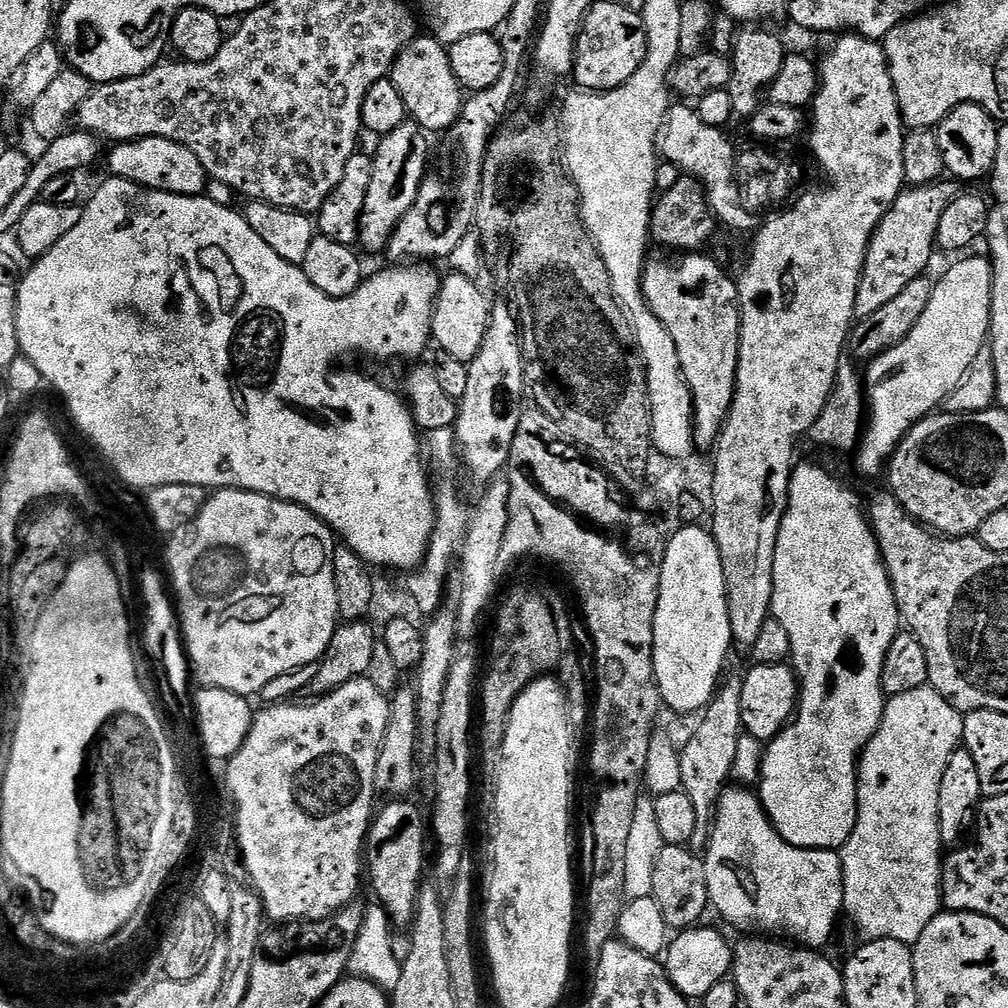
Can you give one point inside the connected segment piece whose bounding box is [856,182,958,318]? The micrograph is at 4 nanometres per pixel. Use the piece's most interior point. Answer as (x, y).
(910, 227)

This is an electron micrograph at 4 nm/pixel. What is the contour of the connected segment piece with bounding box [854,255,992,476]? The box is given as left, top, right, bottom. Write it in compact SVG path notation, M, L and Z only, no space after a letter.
M983 255L973 260L960 260L944 277L935 281L930 306L926 314L918 318L918 326L898 346L883 352L867 365L866 372L866 427L863 429L858 447L855 449L856 464L864 476L876 476L885 471L885 461L900 447L904 436L924 417L933 415L943 405L944 399L964 381L974 358L985 351L990 340L992 311L990 290L992 289L992 265Z

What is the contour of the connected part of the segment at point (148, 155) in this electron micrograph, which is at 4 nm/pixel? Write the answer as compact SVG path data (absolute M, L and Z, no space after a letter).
M142 138L129 140L115 145L112 153L107 153L108 168L117 180L129 180L143 188L152 188L156 192L169 192L179 196L198 196L207 189L208 171L194 158L186 146L166 138Z

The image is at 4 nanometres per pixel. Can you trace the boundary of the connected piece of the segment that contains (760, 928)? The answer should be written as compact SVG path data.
M744 786L725 787L720 795L719 803L715 807L714 823L712 826L712 839L708 841L706 851L703 853L704 869L706 870L706 886L708 887L708 899L711 907L728 924L733 924L740 934L751 934L756 938L787 938L793 945L813 950L827 949L832 935L836 932L836 919L844 912L844 875L842 874L842 862L840 853L827 848L795 848L787 844L778 834L778 830L770 822L766 814L764 804L755 791Z

